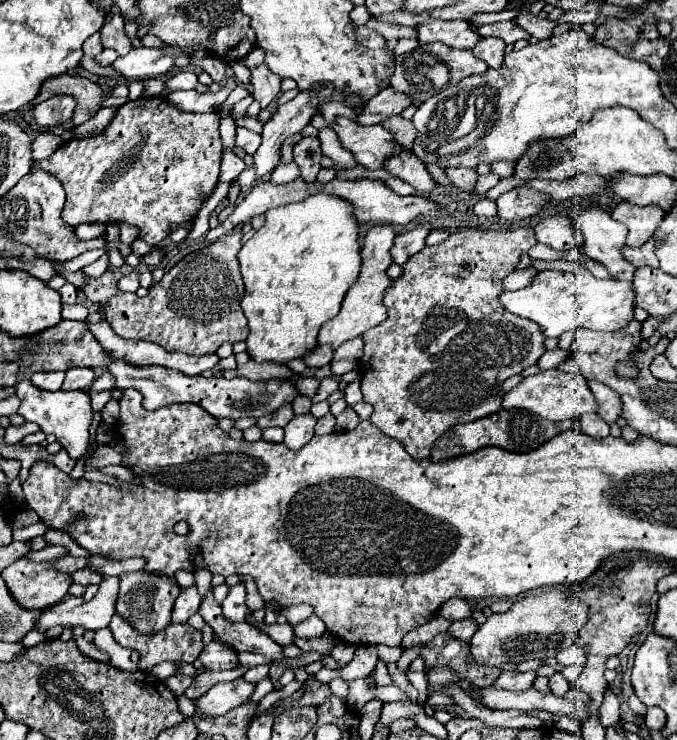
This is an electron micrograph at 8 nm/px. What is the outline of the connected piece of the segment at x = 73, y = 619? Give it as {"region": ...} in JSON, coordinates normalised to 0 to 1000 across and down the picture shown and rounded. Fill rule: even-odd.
{"region":[[[154,777],[148,796],[136,812],[97,804],[80,820],[62,826],[59,836],[53,839],[53,850],[71,853],[77,847],[127,847],[127,850],[160,847],[168,831],[171,804],[174,804],[174,780]]]}

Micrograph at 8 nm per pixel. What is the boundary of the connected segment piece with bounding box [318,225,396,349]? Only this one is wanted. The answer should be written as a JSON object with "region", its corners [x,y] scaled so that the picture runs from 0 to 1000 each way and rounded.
{"region":[[[555,304],[541,315],[538,331],[532,339],[535,342],[532,372],[529,372],[526,382],[517,388],[517,393],[511,396],[502,423],[490,434],[479,436],[479,442],[473,445],[473,450],[470,450],[473,466],[487,466],[490,472],[499,472],[505,464],[511,464],[523,455],[532,455],[538,447],[561,439],[570,431],[570,415],[567,415],[564,404],[567,404],[570,388],[576,385],[576,377],[570,374],[570,364],[579,355],[579,347],[573,339],[582,328],[582,320],[585,320],[585,312],[576,304]]]}

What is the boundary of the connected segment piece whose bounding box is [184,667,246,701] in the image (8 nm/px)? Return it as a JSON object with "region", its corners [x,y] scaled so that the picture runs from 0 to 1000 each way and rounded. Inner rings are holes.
{"region":[[[349,901],[349,904],[340,904],[340,907],[301,907],[298,912],[292,912],[292,918],[287,920],[284,928],[275,931],[275,942],[278,945],[292,945],[295,939],[307,936],[310,928],[316,928],[316,923],[328,923],[328,920],[346,920],[352,918],[352,912],[357,912],[363,907],[363,901]]]}

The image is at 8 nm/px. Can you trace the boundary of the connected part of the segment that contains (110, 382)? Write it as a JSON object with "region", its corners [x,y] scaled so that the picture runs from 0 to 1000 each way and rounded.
{"region":[[[148,504],[148,507],[142,509],[142,515],[136,518],[133,528],[148,531],[148,528],[157,528],[157,526],[165,526],[165,523],[168,523],[168,512],[165,512],[165,507],[162,507],[162,504]]]}

